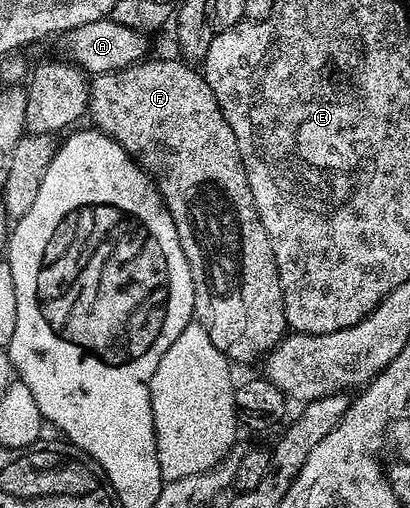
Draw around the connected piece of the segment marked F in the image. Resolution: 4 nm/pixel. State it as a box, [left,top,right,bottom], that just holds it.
[89,58,289,365]

